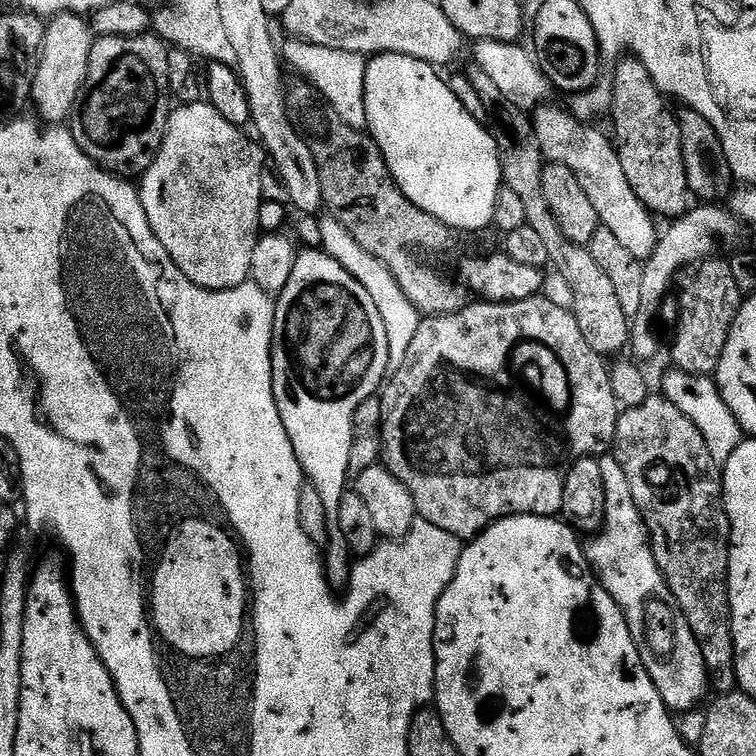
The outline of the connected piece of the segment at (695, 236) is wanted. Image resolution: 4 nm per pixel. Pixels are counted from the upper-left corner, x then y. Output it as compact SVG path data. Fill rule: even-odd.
M696 206L684 213L683 216L673 219L668 229L659 233L656 249L649 260L643 261L644 273L642 274L642 307L638 314L630 320L630 351L635 359L645 362L656 352L656 336L652 333L652 323L656 320L656 311L668 292L676 272L683 270L687 264L699 265L709 259L716 248L716 239L719 236L736 236L742 228L738 220L727 207L724 206Z

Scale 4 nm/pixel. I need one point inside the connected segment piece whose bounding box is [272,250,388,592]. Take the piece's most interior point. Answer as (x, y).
(329, 348)

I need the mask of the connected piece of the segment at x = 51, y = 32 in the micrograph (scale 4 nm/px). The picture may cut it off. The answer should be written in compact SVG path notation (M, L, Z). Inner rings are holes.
M62 12L47 21L44 45L32 78L31 98L34 108L36 104L35 115L45 125L60 126L71 117L72 109L75 108L76 100L86 82L86 70L90 66L93 39L94 33L89 21L83 15Z

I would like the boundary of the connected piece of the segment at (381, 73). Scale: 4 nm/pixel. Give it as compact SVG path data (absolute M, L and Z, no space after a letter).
M386 54L385 56L371 57L367 61L367 66L366 86L364 87L366 118L368 119L367 131L372 139L376 141L376 145L379 146L382 155L384 155L386 166L394 178L394 182L402 190L402 194L406 194L406 198L410 198L410 202L414 202L414 206L418 206L418 210L426 210L426 214L438 218L447 228L453 229L457 233L480 232L484 227L487 226L488 228L493 223L492 215L495 210L495 200L498 198L502 187L499 156L493 133L481 121L475 120L462 106L462 102L458 102L458 98L454 98L454 94L448 85L448 80L445 77L440 77L436 73L439 71L433 65L422 62L418 58L410 58L402 54Z

